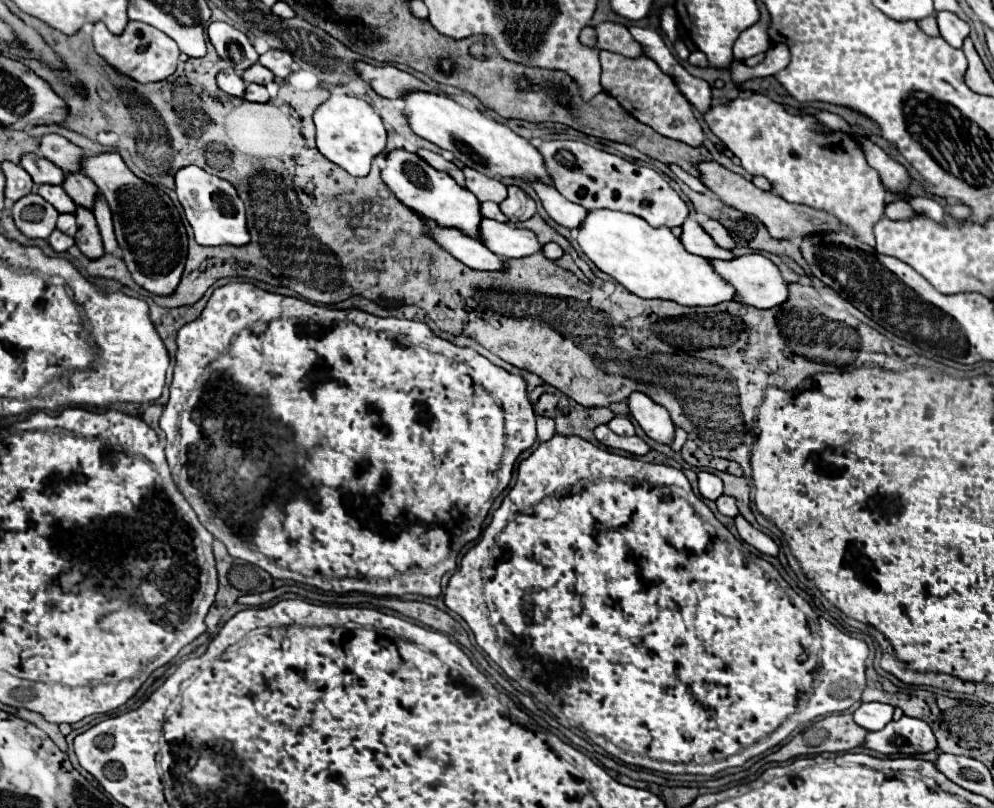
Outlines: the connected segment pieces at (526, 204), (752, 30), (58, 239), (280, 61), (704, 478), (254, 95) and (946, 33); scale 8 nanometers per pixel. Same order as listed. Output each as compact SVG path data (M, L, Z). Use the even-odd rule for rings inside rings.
M508 186L508 198L500 204L500 208L512 224L528 220L536 214L536 202L518 186Z
M758 4L762 18L758 24L750 26L748 30L744 30L736 44L734 44L734 58L736 60L746 60L750 56L756 56L760 52L766 52L770 48L770 38L766 34L768 30L768 12L764 12L764 4Z
M52 232L52 236L48 238L48 244L52 246L52 250L54 252L66 252L72 244L74 244L74 238L70 238L70 236L64 236L62 232Z
M268 50L266 54L260 56L258 62L278 78L286 78L292 72L292 56L288 56L288 52Z
M698 472L698 486L700 494L706 500L718 500L722 496L722 480L710 472Z
M248 84L246 88L246 94L244 94L244 100L248 102L268 102L270 96L268 96L268 90L266 86L258 86L258 84Z
M936 12L936 22L938 22L940 36L952 48L960 48L964 38L970 34L970 26L964 20L960 20L954 12Z

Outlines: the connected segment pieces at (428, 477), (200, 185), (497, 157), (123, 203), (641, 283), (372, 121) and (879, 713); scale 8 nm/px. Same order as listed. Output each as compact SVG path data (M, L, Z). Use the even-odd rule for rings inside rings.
M230 282L214 290L200 318L180 328L176 342L178 352L175 354L169 400L158 422L160 428L166 432L166 458L172 470L172 478L176 486L182 490L184 498L194 508L194 512L200 516L200 522L214 534L216 540L222 540L226 548L232 548L232 544L236 544L236 530L240 530L242 522L256 522L256 536L252 536L252 544L236 544L234 558L242 558L254 566L260 566L274 579L294 580L308 586L318 586L320 590L326 592L368 592L374 596L402 596L402 594L438 596L440 578L448 570L456 568L456 556L460 548L478 538L478 528L484 522L482 516L486 518L486 514L482 512L484 504L492 498L494 490L496 496L504 492L504 488L512 478L516 458L536 440L536 416L526 396L524 380L516 374L510 374L494 366L490 360L486 360L472 348L458 348L452 342L434 336L432 330L418 320L382 318L361 310L336 310L331 306L308 304L304 300L276 296L248 282ZM504 418L506 418L506 450L504 450ZM372 512L380 512L380 518L374 520Z
M186 166L176 172L176 194L200 246L244 246L250 242L244 202L238 198L234 186L228 180L212 176L198 166Z
M416 92L404 96L404 104L410 110L408 122L410 128L424 140L440 146L442 150L450 150L456 158L478 172L484 172L490 178L520 178L526 182L544 182L552 184L552 178L544 166L544 158L536 148L508 126L486 118L480 110L468 110L458 106L452 98L442 94Z
M114 152L88 156L88 160L84 160L84 174L100 188L100 194L110 206L120 258L126 262L136 284L150 294L172 296L184 272L188 238L180 214L168 194L134 176L122 158Z
M590 210L584 224L576 232L576 240L584 254L608 276L612 276L618 284L622 284L628 292L636 294L638 298L660 298L660 300L672 300L682 306L716 306L720 302L732 302L736 300L736 290L732 284L728 284L720 274L716 274L710 260L692 256L682 242L672 234L670 228L652 228L646 220L640 220L638 216L624 214L624 212L612 212L612 210Z
M332 94L324 104L320 104L314 112L314 124L316 124L316 146L318 150L334 164L342 166L352 176L368 176L372 160L384 152L386 148L386 130L376 116L374 108L354 96L346 94Z
M864 702L854 710L854 720L858 726L868 728L868 730L880 730L892 720L894 708L890 704L880 704L880 702Z

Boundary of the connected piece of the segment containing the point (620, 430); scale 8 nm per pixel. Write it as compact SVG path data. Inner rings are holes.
M616 416L608 422L608 428L618 434L618 436L632 436L634 434L634 426L626 416Z

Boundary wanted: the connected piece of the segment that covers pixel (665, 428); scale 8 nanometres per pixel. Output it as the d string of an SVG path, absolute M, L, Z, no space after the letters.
M634 392L630 398L630 412L636 418L636 422L642 426L642 430L646 432L648 438L662 442L666 446L670 446L674 442L674 432L676 426L668 414L668 410L660 404L656 404L654 400L650 400L648 396L644 396L642 392Z

